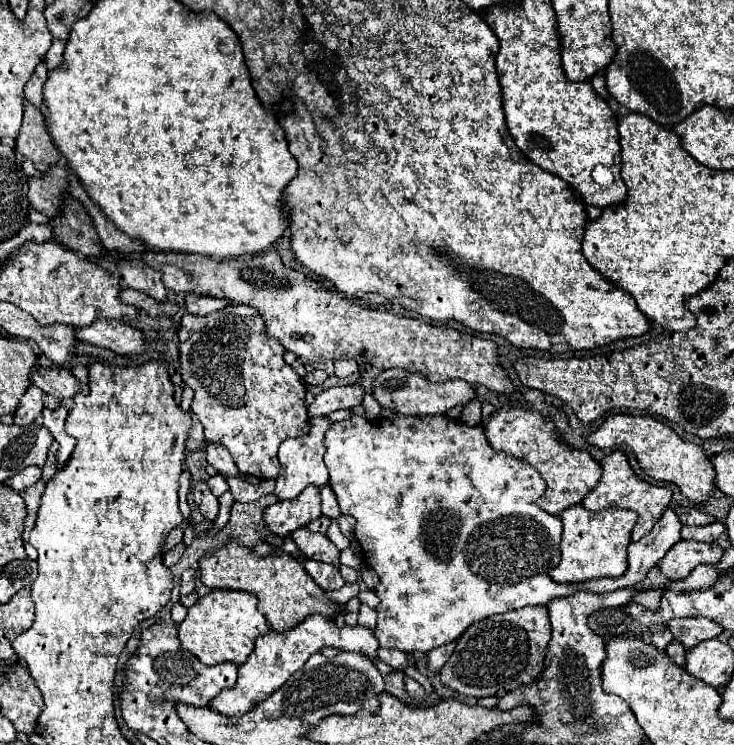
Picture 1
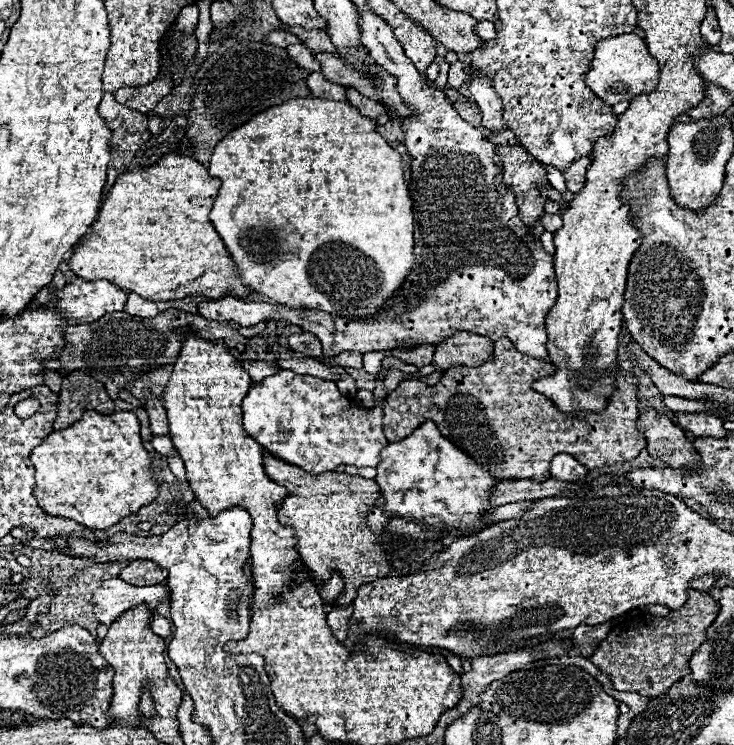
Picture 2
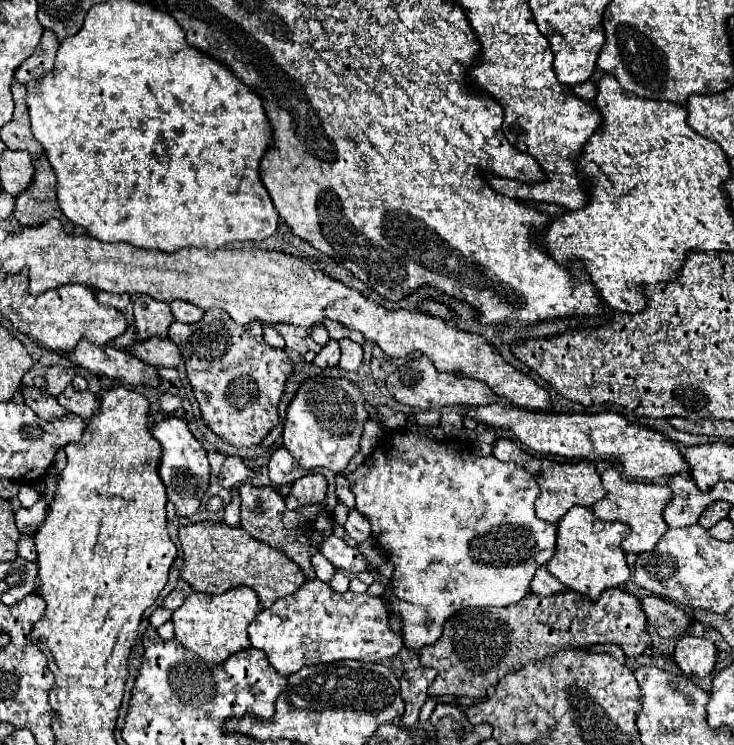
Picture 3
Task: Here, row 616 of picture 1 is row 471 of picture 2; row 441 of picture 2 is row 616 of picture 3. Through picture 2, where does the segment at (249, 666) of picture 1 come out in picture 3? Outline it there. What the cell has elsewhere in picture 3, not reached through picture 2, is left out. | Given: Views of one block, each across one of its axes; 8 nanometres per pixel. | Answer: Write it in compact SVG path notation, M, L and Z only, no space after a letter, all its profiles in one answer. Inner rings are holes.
M322 580L304 582L294 594L276 600L270 608L260 610L248 626L254 648L266 652L278 674L290 676L304 666L330 664L336 660L378 662L398 654L402 638L388 628L388 610L382 598L356 592L336 592Z

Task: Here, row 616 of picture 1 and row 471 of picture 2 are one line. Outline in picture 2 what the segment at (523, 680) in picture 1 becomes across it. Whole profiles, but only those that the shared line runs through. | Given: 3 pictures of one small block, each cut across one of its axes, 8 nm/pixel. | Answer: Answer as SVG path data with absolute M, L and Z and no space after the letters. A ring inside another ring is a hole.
M500 338L494 342L494 358L478 368L448 368L436 386L420 384L420 380L402 380L384 402L384 435L390 442L398 442L424 420L432 420L442 436L458 444L468 456L474 456L478 464L488 464L490 474L500 482L522 478L534 482L548 480L548 466L556 454L570 454L586 468L612 466L636 458L646 446L644 436L636 430L640 418L638 378L618 368L614 376L616 390L608 396L602 414L578 412L566 416L552 400L532 388L534 380L554 372L554 364L520 354L508 338Z

